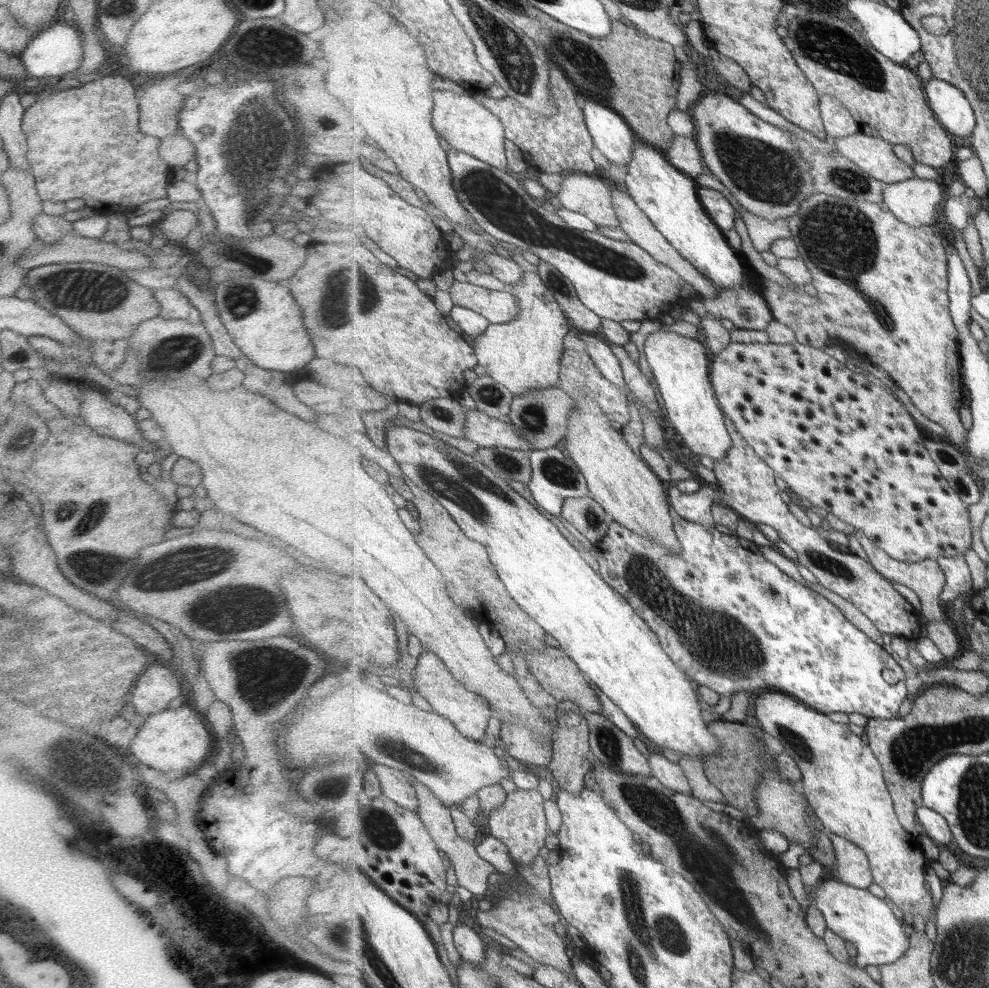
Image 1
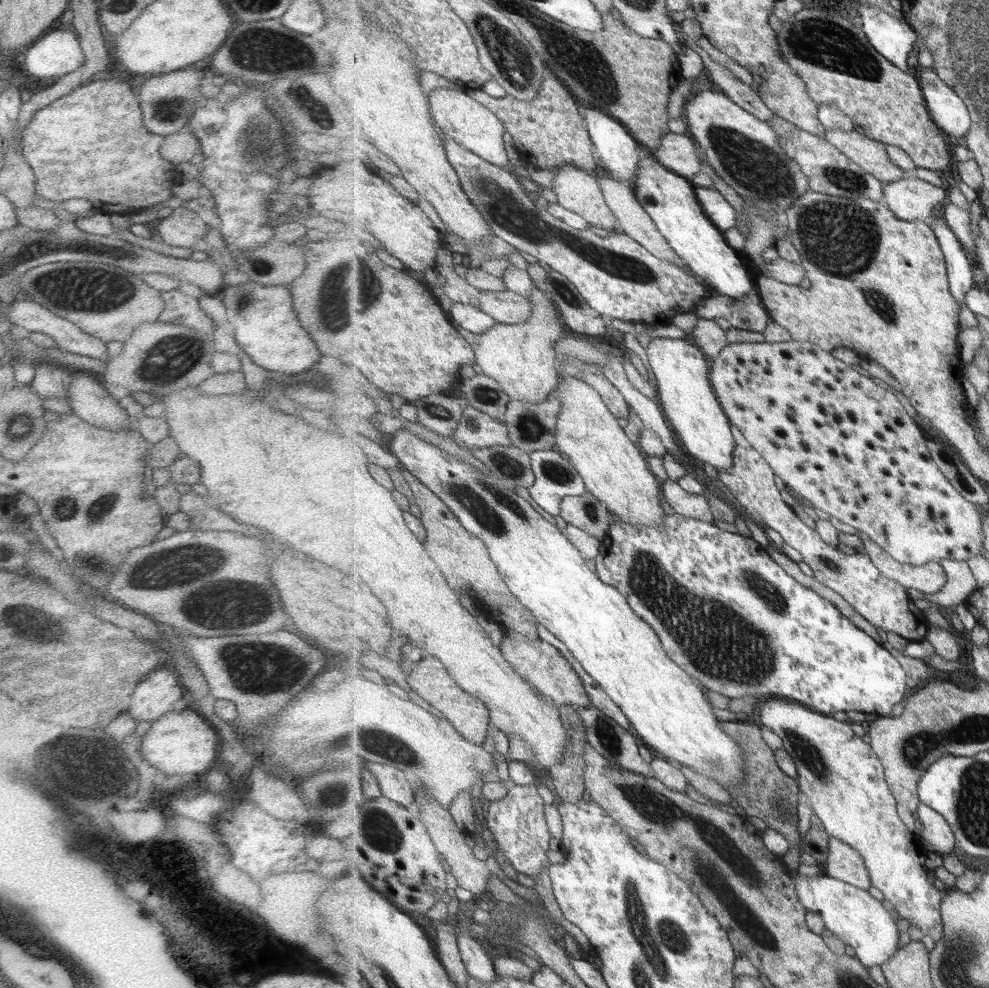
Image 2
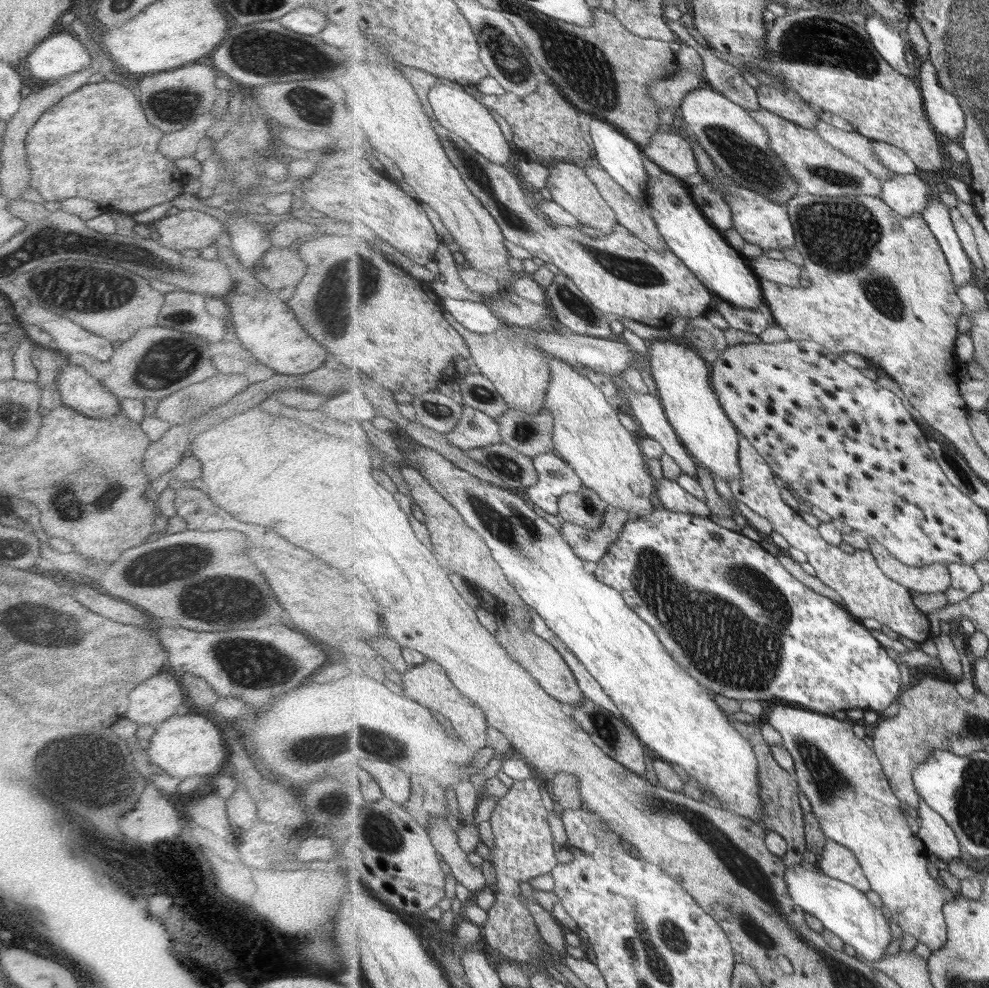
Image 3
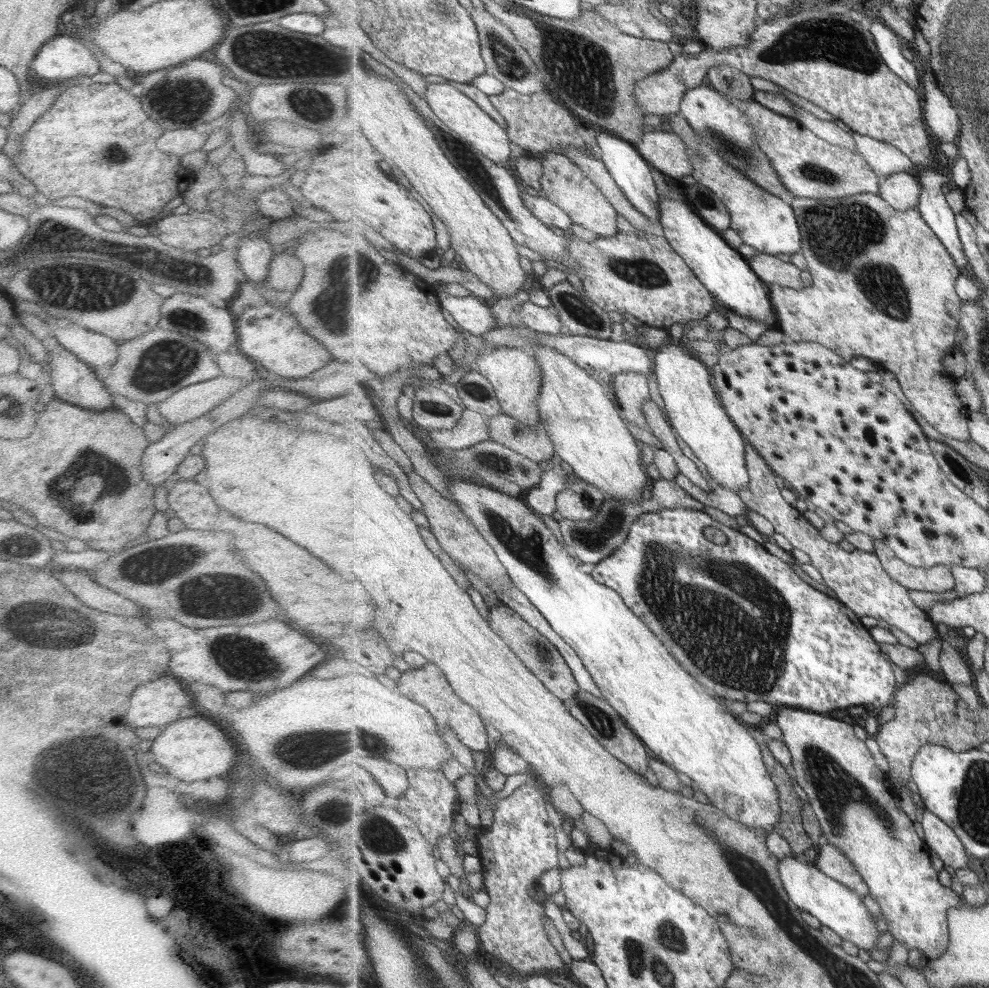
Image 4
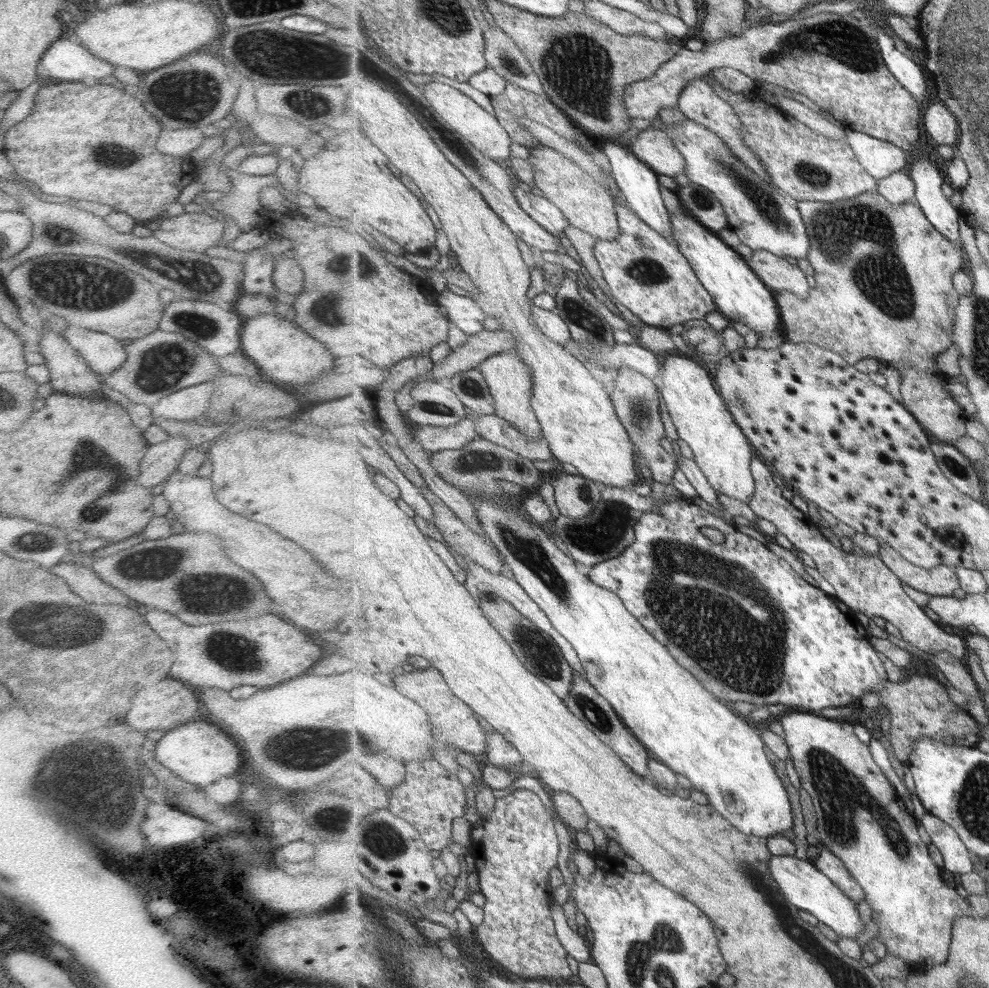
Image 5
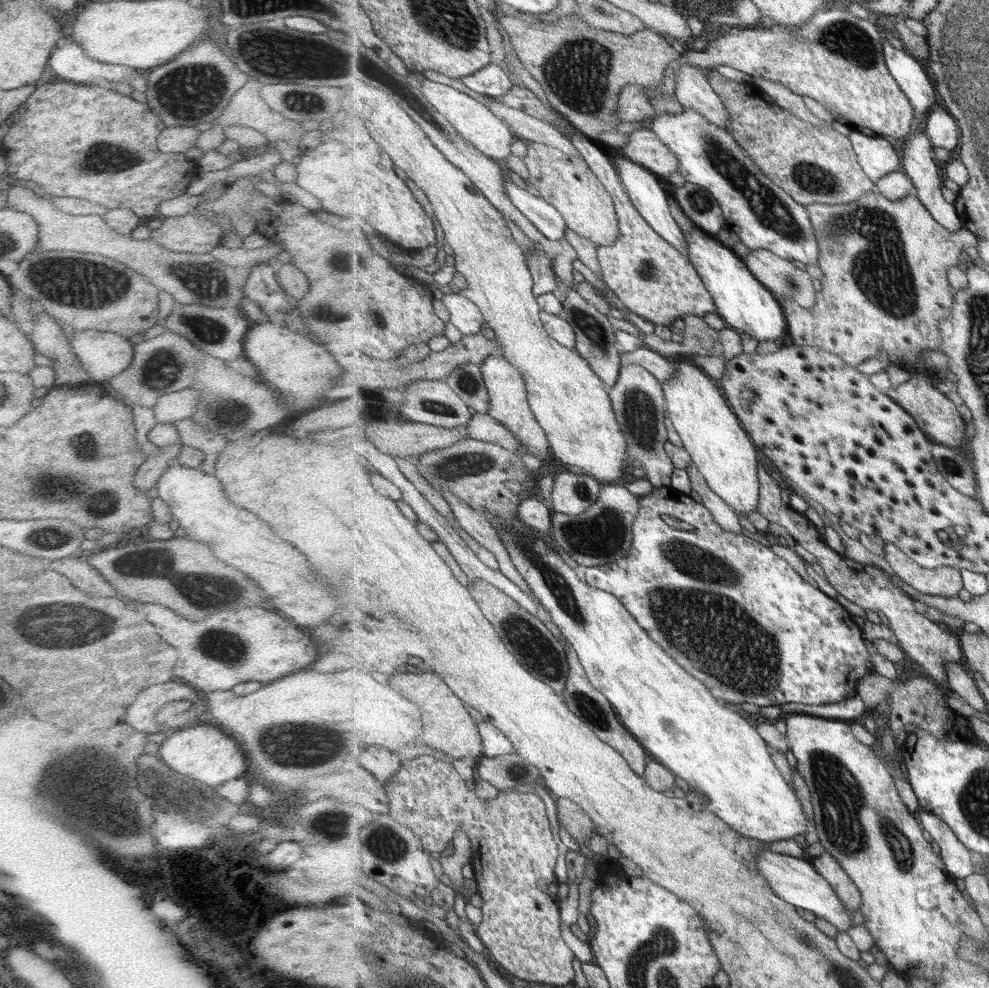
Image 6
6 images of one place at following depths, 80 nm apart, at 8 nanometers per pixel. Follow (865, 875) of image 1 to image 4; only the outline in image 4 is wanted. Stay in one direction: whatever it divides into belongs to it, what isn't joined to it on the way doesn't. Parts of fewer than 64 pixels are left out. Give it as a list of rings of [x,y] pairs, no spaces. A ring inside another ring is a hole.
[[[827,842],[820,847],[814,864],[821,872],[828,873],[830,877],[841,881],[841,884],[852,888],[862,897],[870,894],[870,888],[864,876],[855,868],[855,864],[849,860],[845,851],[834,844]]]

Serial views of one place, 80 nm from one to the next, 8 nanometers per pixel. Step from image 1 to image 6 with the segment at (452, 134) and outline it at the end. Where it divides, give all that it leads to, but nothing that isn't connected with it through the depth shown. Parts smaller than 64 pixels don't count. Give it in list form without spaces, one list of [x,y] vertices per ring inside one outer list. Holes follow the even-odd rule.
[[[425,78],[422,81],[421,89],[431,105],[440,114],[443,114],[461,136],[469,140],[481,153],[486,154],[489,158],[495,158],[495,160],[508,159],[511,156],[511,144],[517,138],[504,124],[504,121],[487,108],[487,105],[477,102],[475,98],[471,98],[471,96],[459,92],[451,86],[432,82]]]

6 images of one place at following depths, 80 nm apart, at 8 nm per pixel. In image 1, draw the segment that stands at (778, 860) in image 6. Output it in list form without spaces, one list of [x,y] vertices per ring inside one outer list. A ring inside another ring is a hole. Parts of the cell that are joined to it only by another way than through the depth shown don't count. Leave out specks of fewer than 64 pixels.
[[[837,878],[819,880],[813,889],[814,901],[809,904],[821,909],[828,928],[859,947],[860,956],[854,959],[857,966],[864,969],[869,964],[877,967],[893,964],[908,954],[912,947],[911,935],[903,930],[902,920],[881,897],[869,889],[845,884]]]

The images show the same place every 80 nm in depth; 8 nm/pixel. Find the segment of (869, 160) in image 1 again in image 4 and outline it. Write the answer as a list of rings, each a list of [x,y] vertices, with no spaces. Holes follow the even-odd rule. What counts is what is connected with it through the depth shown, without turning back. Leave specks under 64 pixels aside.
[[[793,105],[793,112],[795,112],[795,119],[804,124],[804,126],[819,136],[821,139],[828,141],[830,144],[849,149],[857,154],[855,148],[855,138],[852,134],[841,129],[834,122],[827,122],[827,120],[819,120],[815,118],[811,112],[798,108]]]

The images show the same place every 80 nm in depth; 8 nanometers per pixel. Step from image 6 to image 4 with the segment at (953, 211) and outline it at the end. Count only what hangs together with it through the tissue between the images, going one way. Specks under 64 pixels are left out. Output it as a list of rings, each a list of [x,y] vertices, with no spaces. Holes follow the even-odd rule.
[[[934,168],[918,169],[915,173],[922,186],[921,200],[918,210],[921,211],[925,222],[941,238],[949,255],[956,260],[956,265],[961,272],[969,266],[967,255],[964,252],[964,245],[961,241],[956,223],[956,213],[951,210],[943,184],[949,185],[948,176],[941,176]]]

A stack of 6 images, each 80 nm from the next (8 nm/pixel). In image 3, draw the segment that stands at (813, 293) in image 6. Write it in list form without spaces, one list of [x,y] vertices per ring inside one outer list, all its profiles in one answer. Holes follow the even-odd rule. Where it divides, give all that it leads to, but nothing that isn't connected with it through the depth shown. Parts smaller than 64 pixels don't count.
[[[764,254],[761,257],[750,261],[751,268],[761,279],[770,280],[783,286],[799,289],[801,282],[801,268],[794,262],[787,259],[776,260],[767,258]]]

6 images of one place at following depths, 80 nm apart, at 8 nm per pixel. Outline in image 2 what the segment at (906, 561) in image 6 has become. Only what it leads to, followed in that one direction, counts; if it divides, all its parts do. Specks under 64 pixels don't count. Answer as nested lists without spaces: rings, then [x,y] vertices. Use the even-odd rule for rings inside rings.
[[[858,533],[865,551],[876,567],[880,569],[890,580],[904,585],[905,589],[915,589],[923,594],[935,594],[940,592],[948,584],[948,573],[945,572],[939,560],[931,561],[923,566],[901,564],[881,545],[877,544],[868,534]]]

